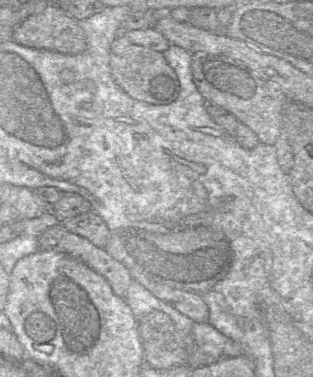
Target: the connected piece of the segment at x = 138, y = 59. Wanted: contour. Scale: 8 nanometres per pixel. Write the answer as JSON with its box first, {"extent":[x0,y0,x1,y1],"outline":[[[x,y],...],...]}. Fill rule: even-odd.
{"extent":[110,36,180,105],"outline":[[[126,36],[116,37],[111,44],[110,67],[114,81],[132,98],[162,105],[174,101],[180,84],[162,52],[132,43]]]}

